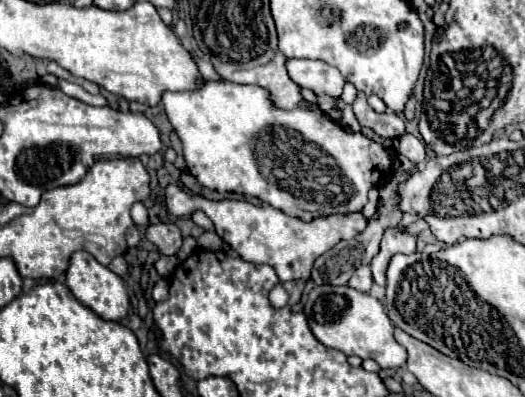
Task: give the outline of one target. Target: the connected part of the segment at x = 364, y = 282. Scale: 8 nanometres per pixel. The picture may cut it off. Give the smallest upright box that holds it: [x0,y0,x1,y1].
[347,266,373,292]

